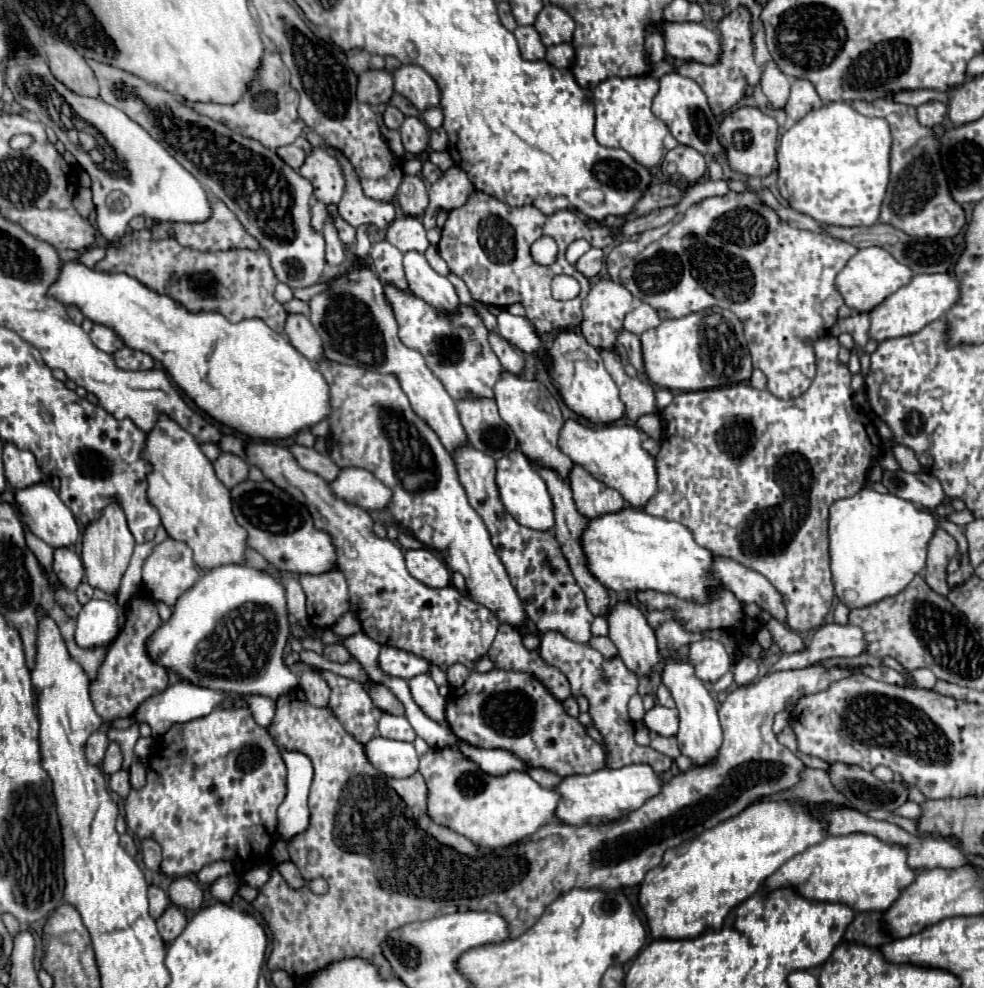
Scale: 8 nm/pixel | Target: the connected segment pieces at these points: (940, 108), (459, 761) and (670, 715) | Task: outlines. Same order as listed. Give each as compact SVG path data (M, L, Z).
M928 101L924 105L918 107L918 121L920 125L926 125L926 127L934 127L934 125L940 125L946 117L946 105L940 103L940 101Z
M444 747L444 749L430 749L420 757L420 773L426 779L428 787L428 815L434 823L444 825L466 839L470 839L478 847L508 847L512 843L520 843L532 833L536 833L544 823L554 819L554 809L558 803L558 793L554 789L540 787L528 773L510 771L504 777L492 777L480 771L472 761L468 761L458 749Z
M656 705L654 709L646 711L644 715L644 725L650 731L656 731L658 735L676 735L678 733L678 709L668 709Z

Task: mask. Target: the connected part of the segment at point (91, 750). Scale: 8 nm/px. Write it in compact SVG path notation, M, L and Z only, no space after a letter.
M108 725L98 729L96 733L92 733L86 741L86 761L90 765L100 765L102 763L102 757L104 757L104 751L108 747L108 737L106 737L106 731L108 731Z

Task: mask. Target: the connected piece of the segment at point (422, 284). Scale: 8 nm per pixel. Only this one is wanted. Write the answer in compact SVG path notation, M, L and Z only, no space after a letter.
M408 251L404 255L404 271L406 271L406 279L410 285L410 291L424 299L430 307L434 307L436 311L444 313L444 315L456 315L460 309L460 301L458 295L452 287L452 283L438 275L428 261L424 259L422 253L416 251Z

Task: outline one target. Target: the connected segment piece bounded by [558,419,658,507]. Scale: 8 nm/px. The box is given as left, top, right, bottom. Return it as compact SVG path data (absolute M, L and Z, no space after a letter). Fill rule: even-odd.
M576 419L564 421L560 429L558 447L576 465L582 465L592 477L616 489L632 507L644 507L656 493L656 465L654 457L642 449L640 429L636 425L584 425Z

